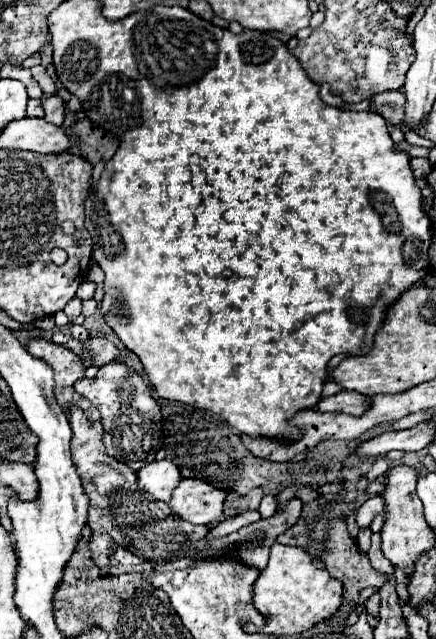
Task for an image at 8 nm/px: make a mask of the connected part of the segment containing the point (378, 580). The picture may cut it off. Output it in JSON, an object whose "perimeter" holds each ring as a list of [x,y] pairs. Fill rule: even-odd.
{"perimeter":[[[336,519],[328,527],[330,539],[326,543],[326,553],[322,561],[332,577],[338,577],[344,585],[344,603],[356,605],[360,591],[366,587],[380,589],[386,583],[386,577],[378,573],[366,555],[360,553],[358,545],[350,539],[346,523]]]}

